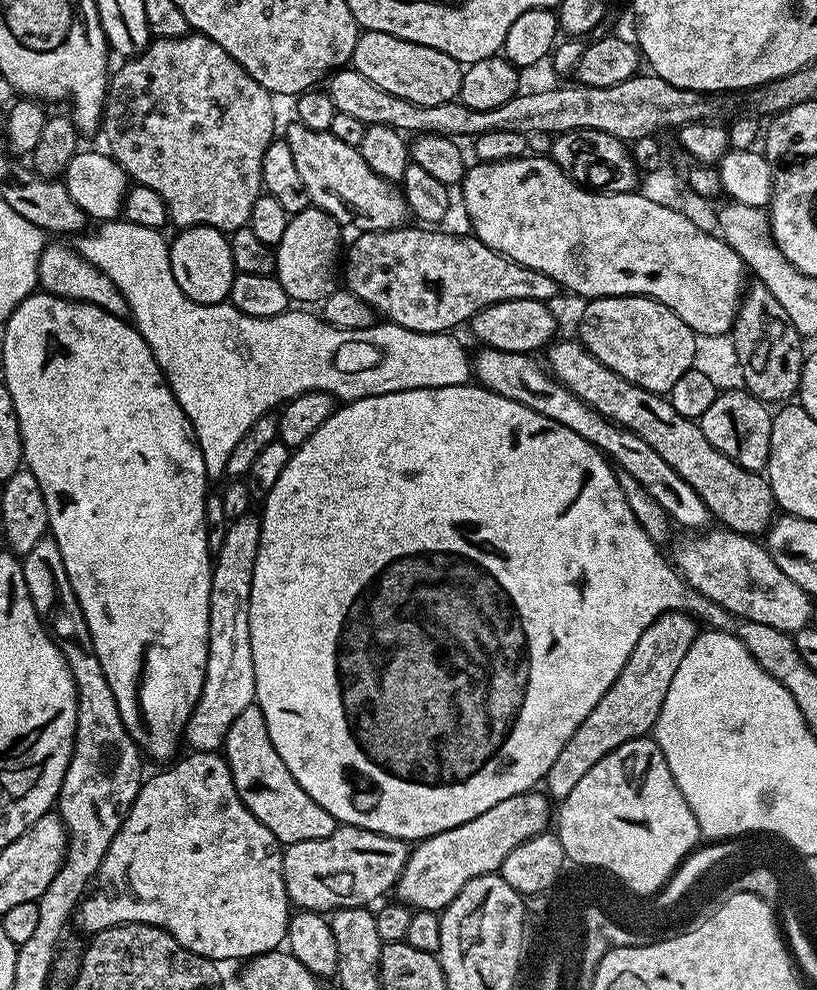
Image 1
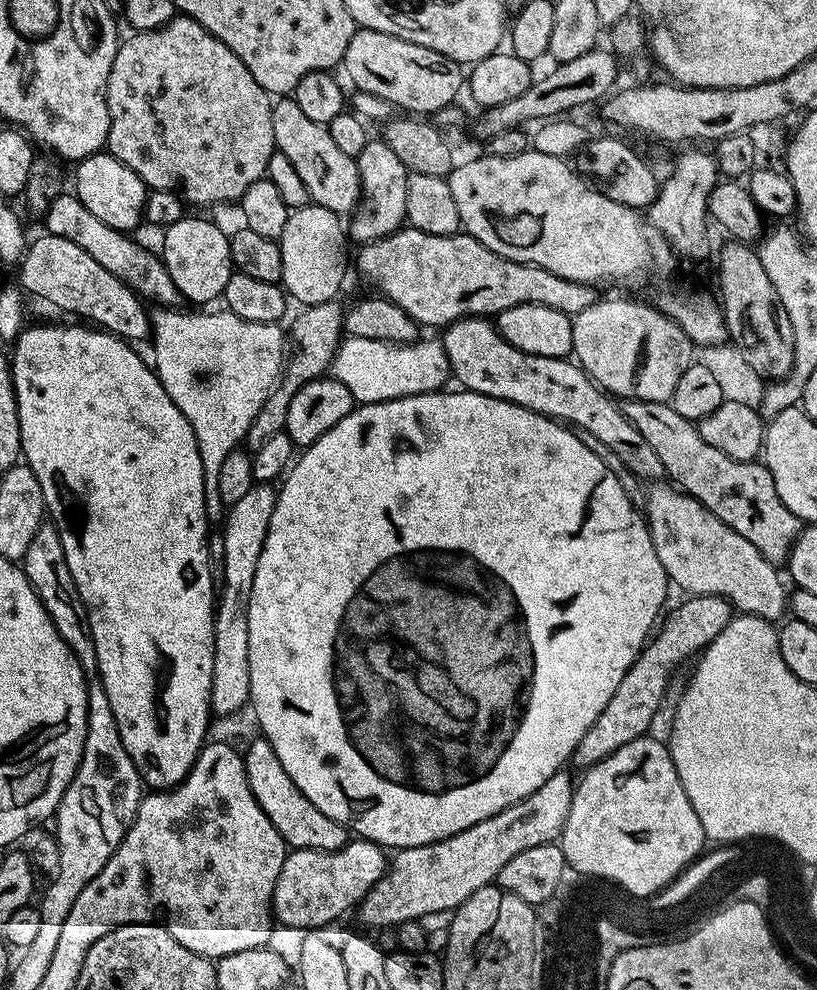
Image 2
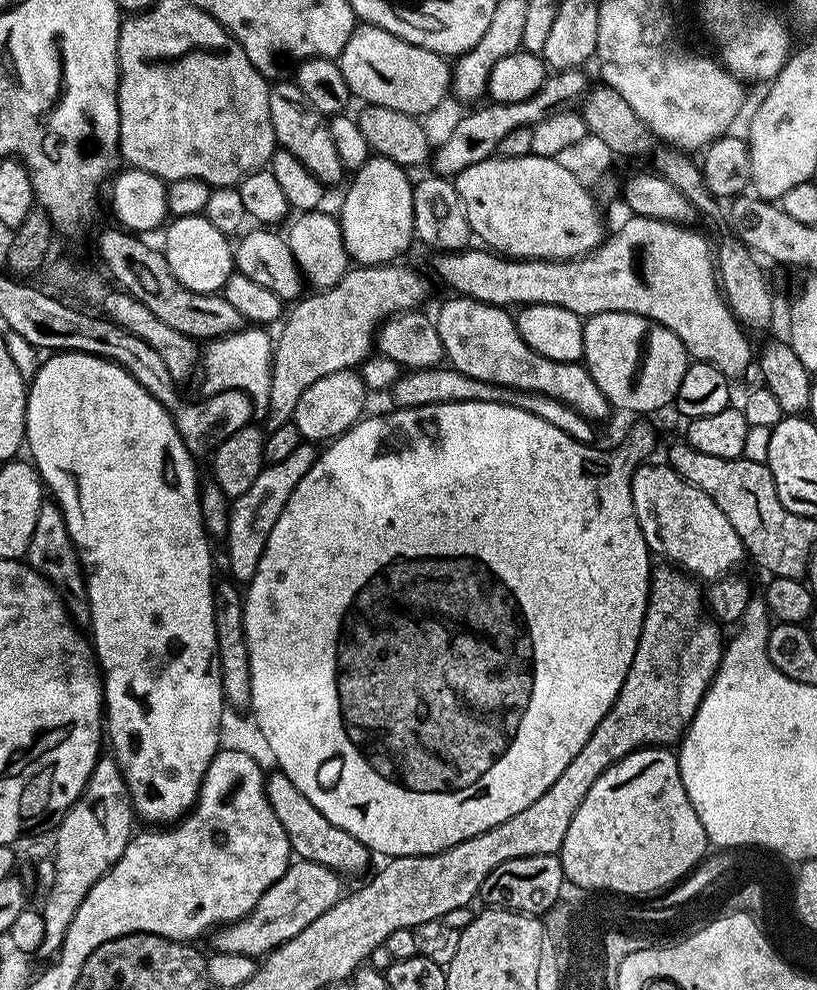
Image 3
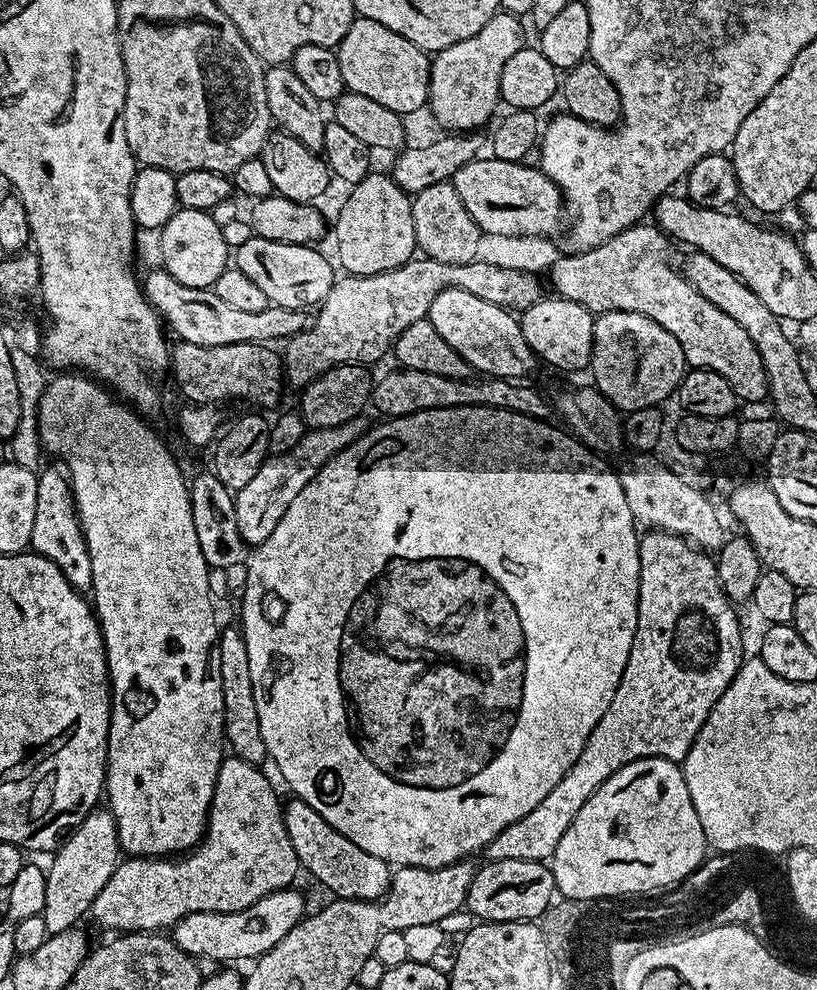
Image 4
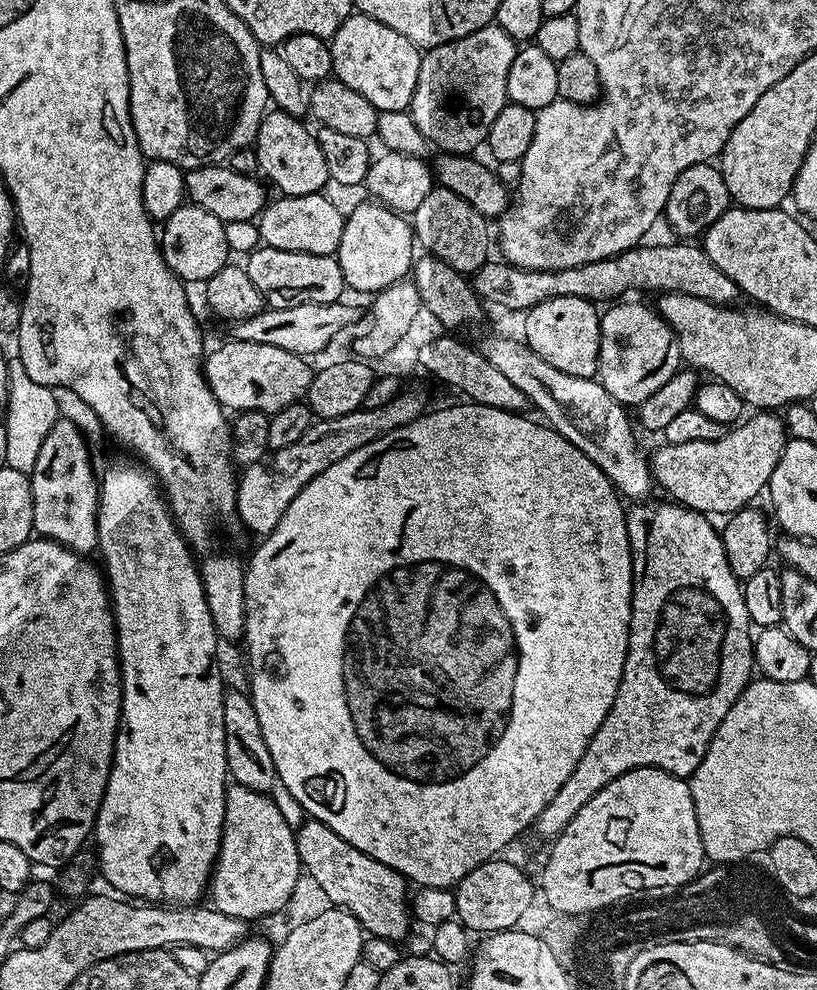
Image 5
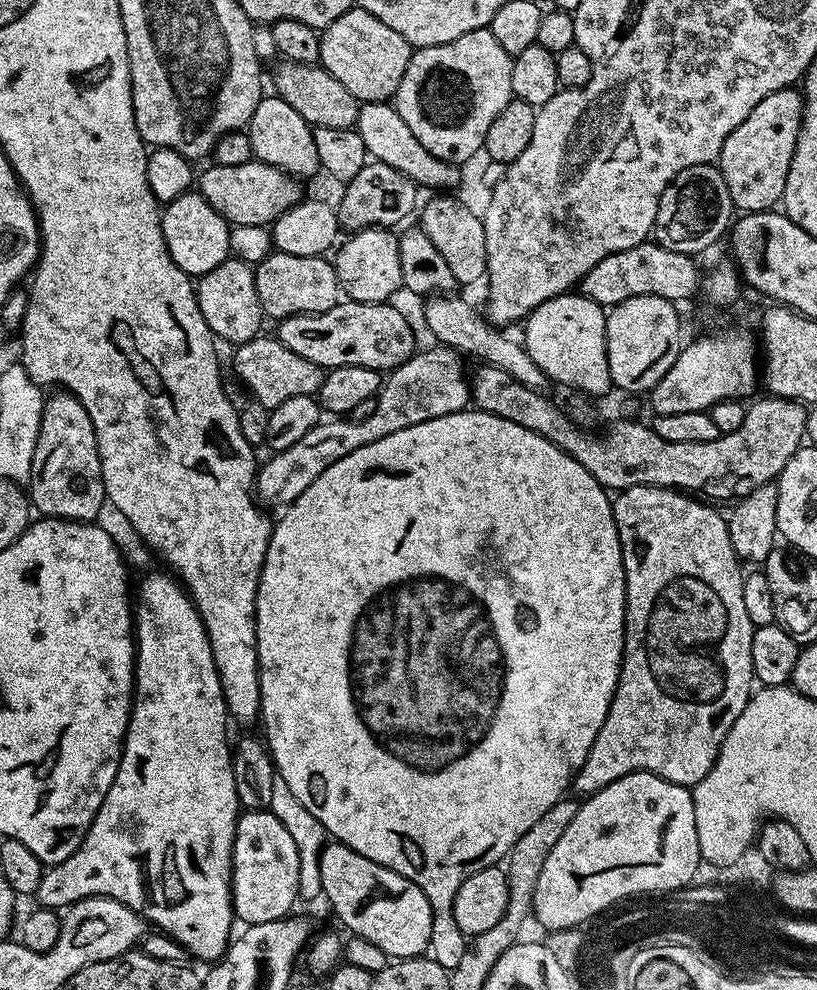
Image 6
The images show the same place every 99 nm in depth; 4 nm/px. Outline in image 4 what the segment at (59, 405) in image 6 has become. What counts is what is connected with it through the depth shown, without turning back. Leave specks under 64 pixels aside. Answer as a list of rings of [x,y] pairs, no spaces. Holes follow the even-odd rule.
[[[45,467],[38,475],[38,507],[34,513],[34,530],[30,534],[32,539],[31,551],[39,556],[50,558],[58,570],[81,594],[92,591],[92,567],[88,544],[84,540],[84,531],[76,513],[76,499],[72,493],[72,483],[59,467]]]

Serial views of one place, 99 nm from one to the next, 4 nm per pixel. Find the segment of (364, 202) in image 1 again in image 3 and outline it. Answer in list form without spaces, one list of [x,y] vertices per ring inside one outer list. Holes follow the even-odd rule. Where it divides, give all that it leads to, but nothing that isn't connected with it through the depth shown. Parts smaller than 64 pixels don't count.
[[[284,82],[273,83],[268,89],[270,122],[274,126],[277,145],[285,148],[290,154],[294,154],[294,158],[298,158],[298,162],[302,162],[302,166],[306,166],[306,170],[310,170],[310,174],[314,174],[314,178],[318,178],[321,184],[331,186],[331,184],[338,183],[340,179],[343,181],[346,169],[342,166],[342,158],[338,158],[338,149],[334,146],[334,138],[330,138],[328,120],[321,112],[314,110],[314,106],[310,106],[310,102],[306,102],[306,94],[302,94],[302,90],[298,90],[298,86],[294,82],[280,83]]]

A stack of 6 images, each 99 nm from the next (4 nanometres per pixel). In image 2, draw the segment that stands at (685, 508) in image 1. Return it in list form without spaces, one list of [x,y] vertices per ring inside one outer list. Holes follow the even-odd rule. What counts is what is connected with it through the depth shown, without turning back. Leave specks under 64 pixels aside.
[[[466,316],[462,320],[455,320],[453,324],[447,325],[442,332],[442,343],[446,350],[446,358],[452,367],[452,376],[460,383],[457,385],[461,389],[520,405],[524,409],[550,416],[575,429],[593,434],[605,443],[624,462],[628,470],[641,481],[656,482],[665,477],[664,467],[658,459],[658,454],[654,453],[646,438],[642,437],[637,428],[626,419],[623,409],[609,396],[609,393],[586,375],[579,364],[571,359],[546,358],[545,356],[526,354],[522,350],[510,346],[510,342],[506,342],[506,338],[502,338],[502,334],[496,329],[495,323],[483,316]]]

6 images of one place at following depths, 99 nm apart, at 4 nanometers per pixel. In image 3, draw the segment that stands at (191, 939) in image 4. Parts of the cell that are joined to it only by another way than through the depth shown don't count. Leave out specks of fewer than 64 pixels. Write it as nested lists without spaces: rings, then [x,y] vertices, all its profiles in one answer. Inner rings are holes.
[[[297,859],[289,863],[286,874],[250,910],[248,916],[241,920],[233,920],[232,923],[223,925],[211,933],[212,948],[222,954],[242,954],[253,958],[263,958],[274,951],[279,944],[286,943],[294,934],[302,934],[314,918],[326,914],[330,906],[334,906],[345,895],[345,881],[341,873],[330,870],[321,864],[315,864],[309,860]]]

